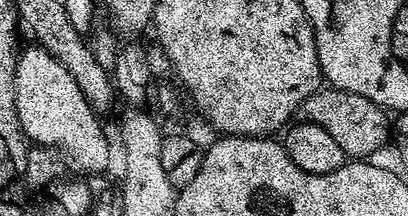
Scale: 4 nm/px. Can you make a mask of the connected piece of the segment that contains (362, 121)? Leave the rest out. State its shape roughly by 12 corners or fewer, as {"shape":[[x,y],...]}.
{"shape":[[321,86],[302,105],[345,154],[368,158],[390,140],[385,109]]}

